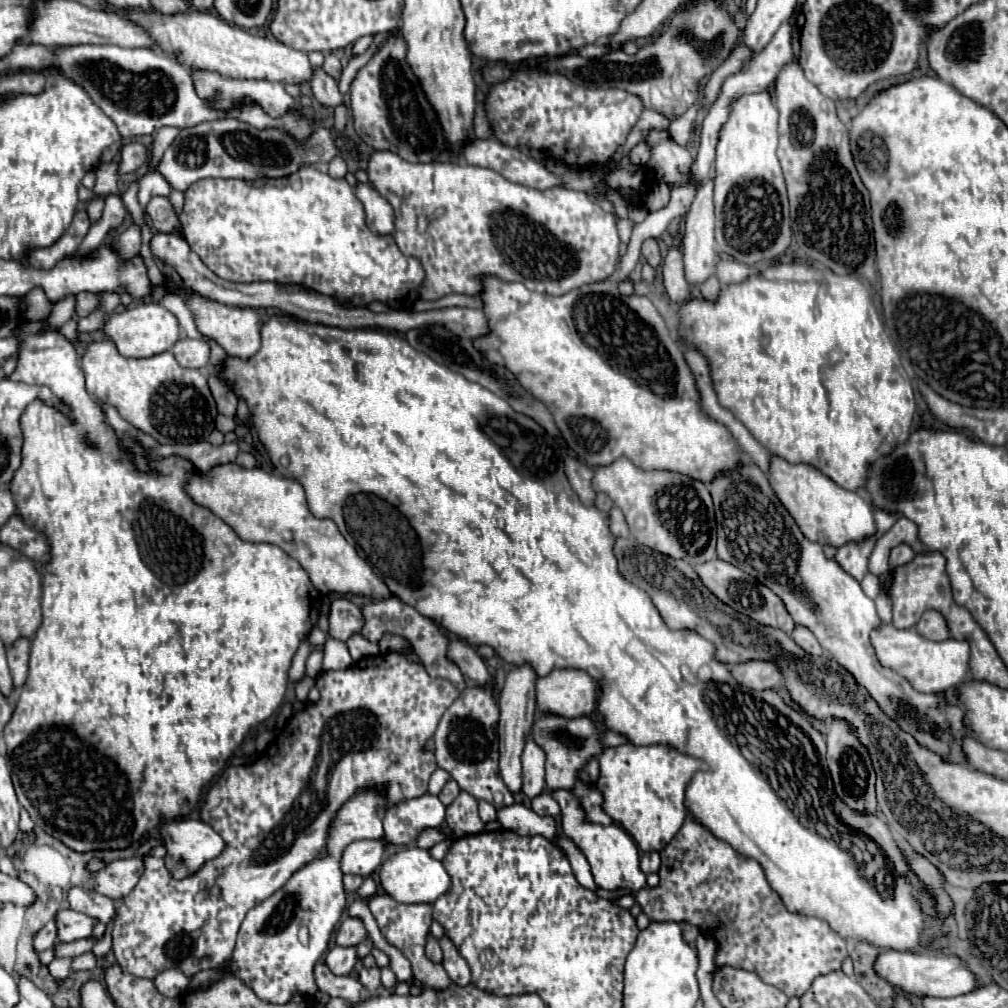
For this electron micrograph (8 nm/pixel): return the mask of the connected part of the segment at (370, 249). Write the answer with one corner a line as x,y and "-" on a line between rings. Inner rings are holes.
301,166
301,170
285,178
257,178
253,182
223,178
197,180
185,192
181,234
201,262
223,280
243,284
299,284
327,296
349,300
355,306
367,306
379,300
397,310
411,310
425,278
421,262
403,256
391,236
373,236
365,224
363,204
347,180
331,178
315,166

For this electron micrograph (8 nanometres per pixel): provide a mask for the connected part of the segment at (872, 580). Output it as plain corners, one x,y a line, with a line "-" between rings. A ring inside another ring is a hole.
867,574
863,580
861,580
861,586
865,590
865,594
869,594
869,598
875,598
879,594
879,578
873,576
873,574

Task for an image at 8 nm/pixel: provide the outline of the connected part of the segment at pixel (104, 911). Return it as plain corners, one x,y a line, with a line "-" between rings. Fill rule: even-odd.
75,886
75,888
69,890
69,904
71,904
73,910
89,914
89,918
97,918
97,930
93,930
91,940
99,942
103,938
105,930
107,930
109,920
115,914
113,900
109,900
109,898
93,892
93,890
89,890
89,888

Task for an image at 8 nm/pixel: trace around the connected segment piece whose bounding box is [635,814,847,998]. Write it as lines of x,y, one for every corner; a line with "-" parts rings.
687,814
681,830
661,850
659,886
639,890
635,894
635,902
641,904
641,910
653,922
685,922
697,926
703,934
711,936
719,944
715,954
717,966
733,966
755,972
765,984
781,988
789,998
803,996
817,976
839,970
847,958
847,942
835,930
831,930
825,920
789,912
781,896
769,886
761,864
753,858
741,856
727,842
715,838
691,814

